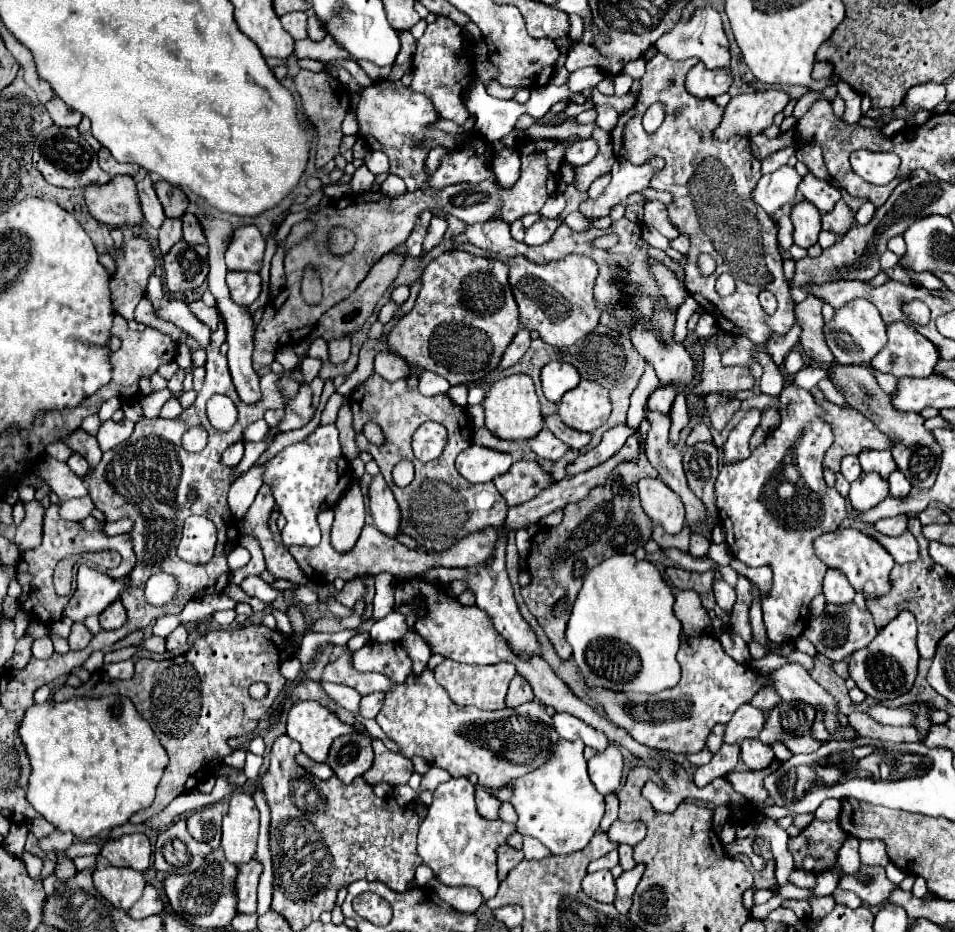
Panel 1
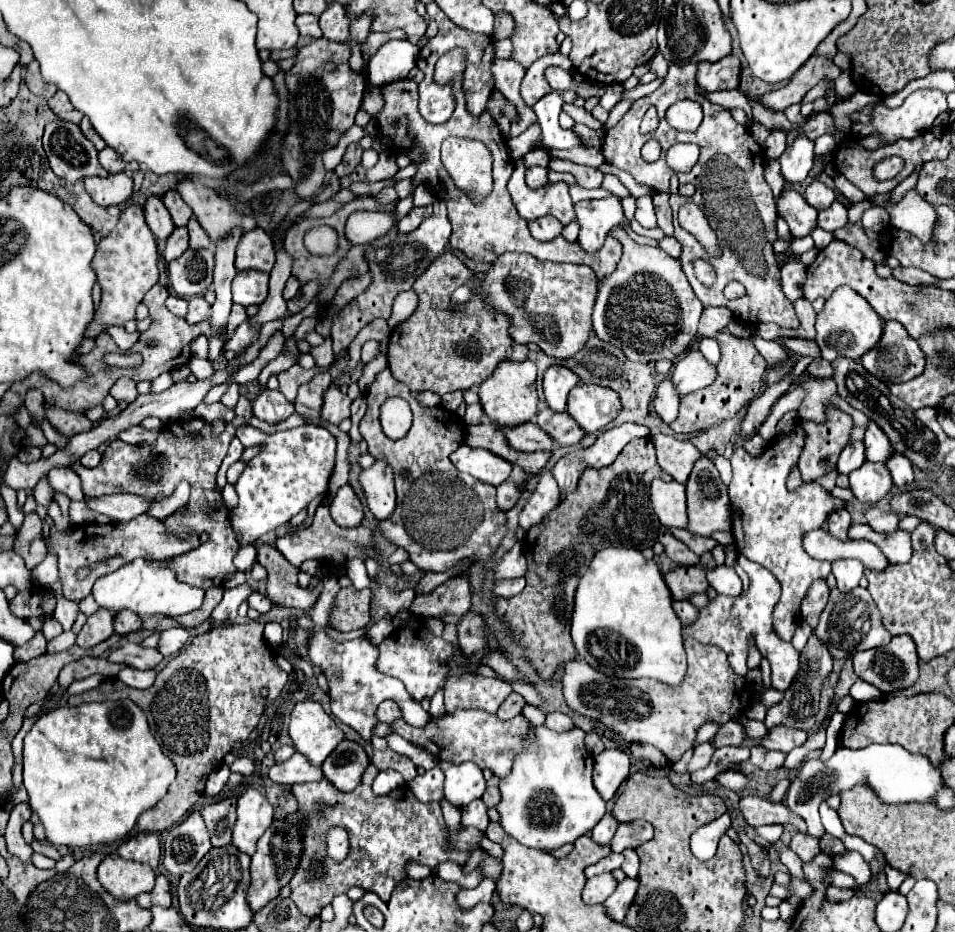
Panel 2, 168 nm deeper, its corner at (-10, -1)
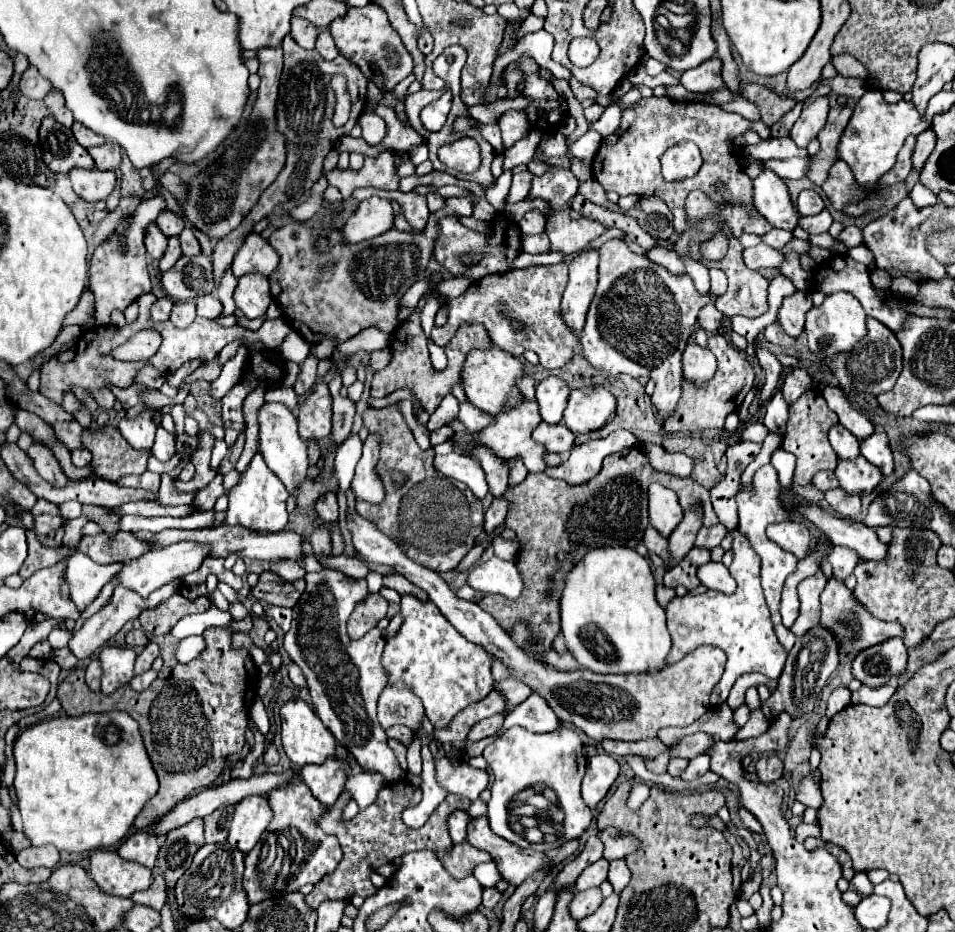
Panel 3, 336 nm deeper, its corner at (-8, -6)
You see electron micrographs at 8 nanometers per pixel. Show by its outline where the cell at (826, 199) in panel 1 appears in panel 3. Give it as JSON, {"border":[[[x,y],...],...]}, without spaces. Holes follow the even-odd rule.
{"border":[[[803,190],[803,192],[799,194],[799,198],[797,198],[797,210],[799,210],[799,214],[803,214],[803,216],[819,214],[823,208],[825,208],[825,204],[823,204],[821,196],[819,196],[817,192],[813,192],[813,190]]]}

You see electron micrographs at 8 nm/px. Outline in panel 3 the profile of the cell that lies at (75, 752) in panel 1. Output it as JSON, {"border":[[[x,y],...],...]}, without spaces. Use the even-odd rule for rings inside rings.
{"border":[[[105,712],[105,714],[83,714],[79,718],[71,718],[71,716],[57,716],[51,720],[43,720],[39,724],[33,724],[29,728],[25,728],[17,740],[15,740],[15,764],[17,764],[17,776],[13,782],[15,794],[17,794],[17,806],[23,818],[23,832],[29,838],[29,842],[33,846],[45,846],[45,844],[53,844],[57,850],[67,850],[67,852],[85,852],[85,850],[97,850],[97,848],[111,848],[115,844],[119,844],[123,840],[123,836],[127,834],[127,830],[131,828],[135,816],[141,812],[143,804],[157,794],[159,782],[157,782],[157,774],[151,766],[151,760],[147,758],[145,746],[143,746],[143,738],[139,734],[139,724],[123,712]]]}

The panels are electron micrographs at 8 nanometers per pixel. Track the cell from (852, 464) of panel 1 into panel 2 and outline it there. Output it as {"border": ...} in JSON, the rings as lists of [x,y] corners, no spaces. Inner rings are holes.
{"border":[[[863,443],[857,445],[847,445],[837,461],[837,471],[839,473],[851,473],[855,469],[859,469],[865,463],[865,447]]]}

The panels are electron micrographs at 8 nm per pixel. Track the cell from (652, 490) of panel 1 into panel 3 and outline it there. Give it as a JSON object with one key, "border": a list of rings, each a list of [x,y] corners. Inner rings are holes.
{"border":[[[657,482],[649,486],[649,522],[661,536],[669,538],[669,534],[683,520],[683,510],[679,506],[677,494]]]}

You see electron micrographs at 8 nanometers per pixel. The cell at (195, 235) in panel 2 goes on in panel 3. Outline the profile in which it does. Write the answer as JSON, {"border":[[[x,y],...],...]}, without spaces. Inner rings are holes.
{"border":[[[185,228],[181,234],[179,234],[179,242],[181,242],[181,252],[183,252],[183,256],[197,256],[197,254],[201,254],[201,250],[199,250],[199,242],[197,242],[197,238],[195,238],[195,234],[189,230],[189,228]]]}

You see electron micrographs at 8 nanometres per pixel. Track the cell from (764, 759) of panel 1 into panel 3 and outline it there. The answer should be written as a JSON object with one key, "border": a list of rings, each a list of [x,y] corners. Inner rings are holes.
{"border":[[[777,754],[759,758],[755,768],[757,768],[757,776],[759,776],[759,780],[765,782],[765,784],[771,784],[771,782],[779,780],[781,774],[783,774],[783,762],[781,762],[781,758],[779,758]]]}

